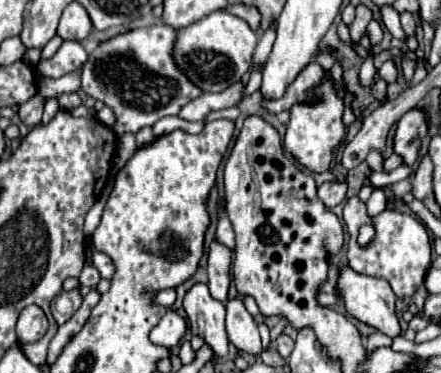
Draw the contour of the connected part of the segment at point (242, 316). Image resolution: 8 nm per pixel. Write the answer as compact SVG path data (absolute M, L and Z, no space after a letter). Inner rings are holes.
M240 299L226 301L226 331L230 343L234 343L240 351L256 357L262 353L258 323L252 319Z

